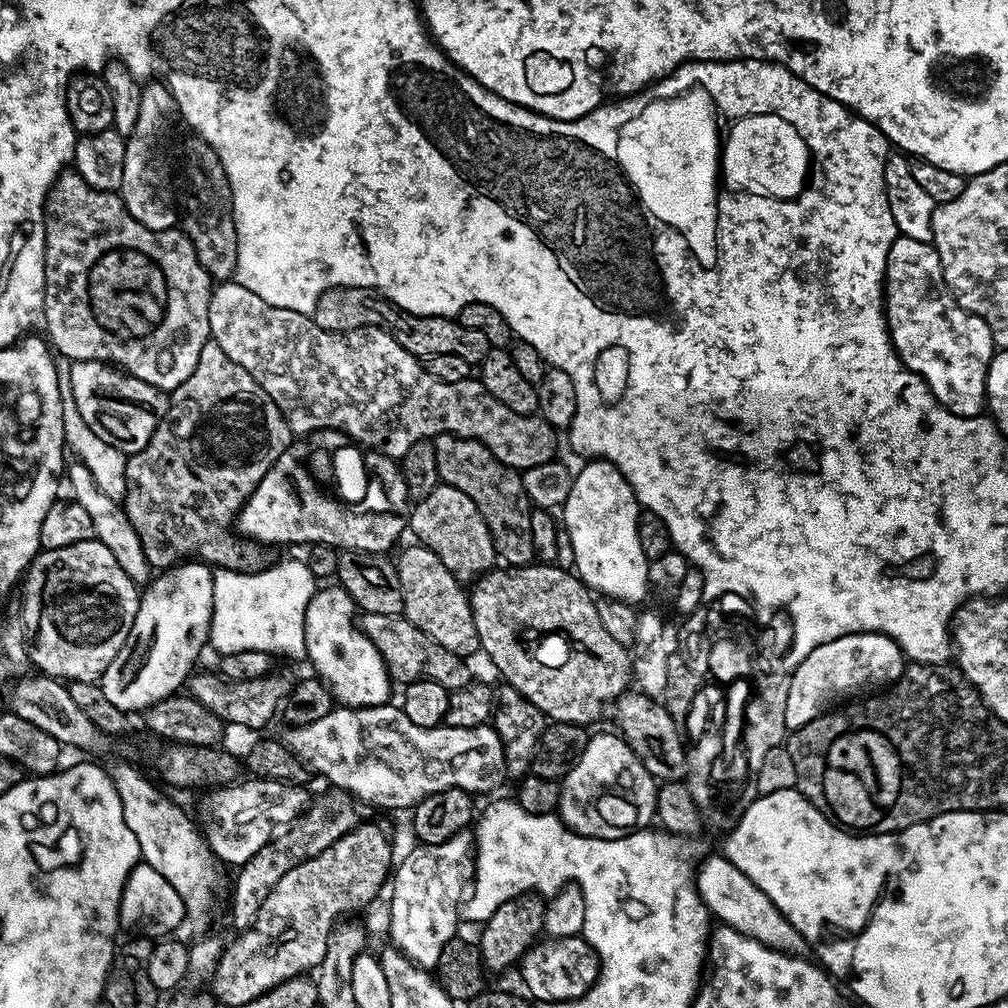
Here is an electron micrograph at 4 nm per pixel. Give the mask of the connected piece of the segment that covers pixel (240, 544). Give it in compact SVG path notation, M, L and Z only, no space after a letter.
M215 342L202 346L194 374L171 393L168 412L160 419L150 442L146 442L141 452L128 456L128 489L122 507L142 542L149 565L156 570L167 570L195 558L217 569L259 569L261 545L247 538L237 538L230 531L230 525L270 466L278 462L283 452L289 451L291 440L294 440L294 433L282 410L278 410L270 394L258 386L256 379L230 359L222 346Z

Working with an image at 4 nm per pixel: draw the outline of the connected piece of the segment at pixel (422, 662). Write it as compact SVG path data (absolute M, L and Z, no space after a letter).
M365 612L359 617L358 623L360 629L370 638L370 642L374 642L378 654L384 659L389 676L397 685L413 684L419 679L433 680L448 689L449 693L454 693L459 688L473 683L474 676L464 665L467 664L465 657L456 656L450 650L446 650L446 646L438 646L434 638L422 634L422 630L405 620L403 615L387 616Z

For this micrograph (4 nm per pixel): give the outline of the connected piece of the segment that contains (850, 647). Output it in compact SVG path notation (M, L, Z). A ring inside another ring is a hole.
M855 632L846 634L842 638L834 638L806 654L802 662L797 665L790 678L790 694L786 694L786 726L795 730L814 722L814 718L825 715L829 710L851 701L859 692L871 693L873 690L884 690L896 683L906 667L904 649L883 636L880 632Z

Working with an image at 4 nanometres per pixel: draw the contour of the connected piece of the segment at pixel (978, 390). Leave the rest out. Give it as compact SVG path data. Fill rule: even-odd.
M897 235L896 241L890 246L890 254L886 262L883 304L888 333L902 363L924 379L937 402L955 416L981 415L986 408L988 368L992 364L994 355L990 326L986 326L982 318L962 308L952 297L944 283L940 259L931 243L918 242L914 238Z

